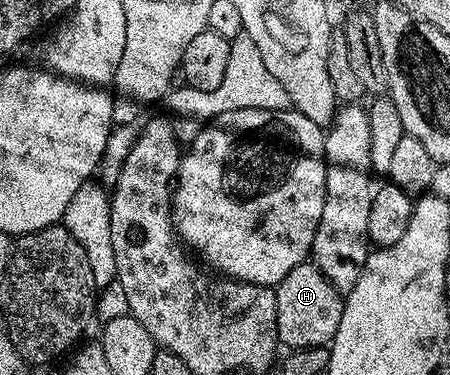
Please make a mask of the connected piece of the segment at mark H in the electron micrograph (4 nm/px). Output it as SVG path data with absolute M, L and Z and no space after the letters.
M313 262L293 266L282 282L274 285L277 298L277 334L284 349L325 348L341 326L344 297Z

